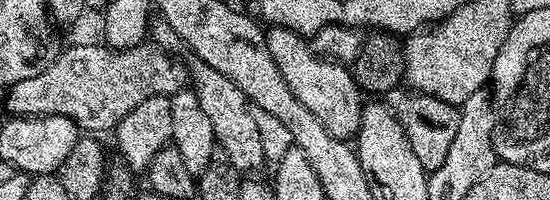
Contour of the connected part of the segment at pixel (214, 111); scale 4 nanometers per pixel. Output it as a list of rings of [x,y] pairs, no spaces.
[[[195,60],[192,63],[189,66],[189,86],[195,91],[197,100],[201,100],[206,118],[213,124],[215,140],[222,157],[240,172],[259,172],[265,166],[265,159],[261,152],[261,136],[257,133],[257,124],[251,115],[251,103],[241,88],[229,80],[229,76],[221,76],[217,68],[209,68],[209,64],[204,62]]]

